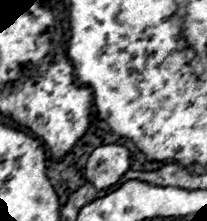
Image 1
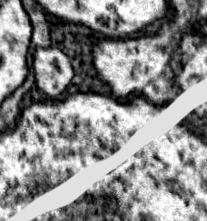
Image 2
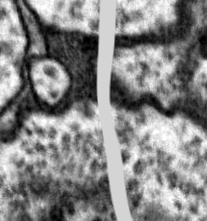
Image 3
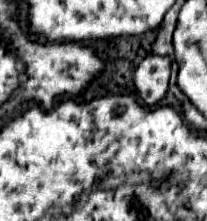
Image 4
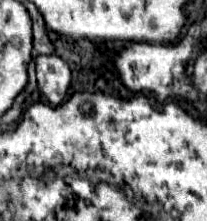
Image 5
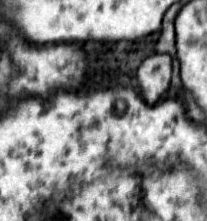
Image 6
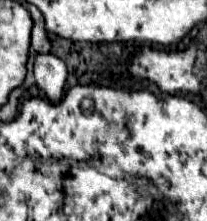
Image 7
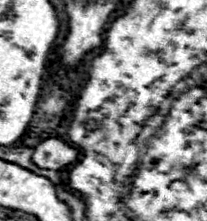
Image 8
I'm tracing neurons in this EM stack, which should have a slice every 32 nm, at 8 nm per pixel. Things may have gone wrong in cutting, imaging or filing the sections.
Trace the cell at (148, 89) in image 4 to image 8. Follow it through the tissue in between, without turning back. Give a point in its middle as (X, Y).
(53, 152)

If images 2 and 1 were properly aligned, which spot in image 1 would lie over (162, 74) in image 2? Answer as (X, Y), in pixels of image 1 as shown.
(44, 77)

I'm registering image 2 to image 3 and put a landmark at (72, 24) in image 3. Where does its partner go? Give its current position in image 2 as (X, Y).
(77, 16)

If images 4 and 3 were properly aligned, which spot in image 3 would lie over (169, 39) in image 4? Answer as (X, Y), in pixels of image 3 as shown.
(30, 40)

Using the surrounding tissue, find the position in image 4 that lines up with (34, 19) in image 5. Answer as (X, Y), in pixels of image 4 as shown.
(172, 19)

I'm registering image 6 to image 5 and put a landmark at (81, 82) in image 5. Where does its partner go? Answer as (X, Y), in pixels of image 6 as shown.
(125, 82)

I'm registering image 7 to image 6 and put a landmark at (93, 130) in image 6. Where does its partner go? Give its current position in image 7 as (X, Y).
(113, 130)

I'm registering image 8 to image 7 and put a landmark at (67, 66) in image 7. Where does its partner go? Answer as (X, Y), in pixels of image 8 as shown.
(51, 134)

